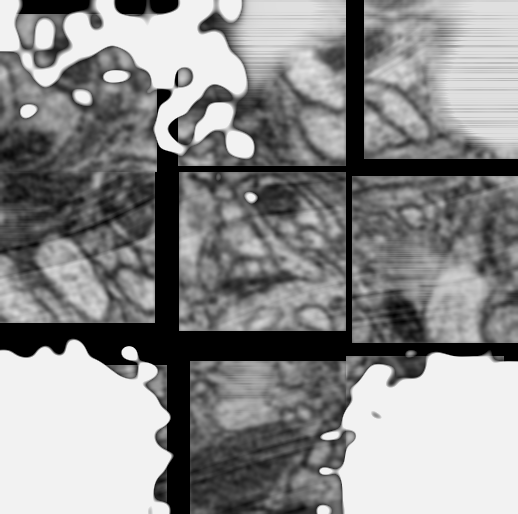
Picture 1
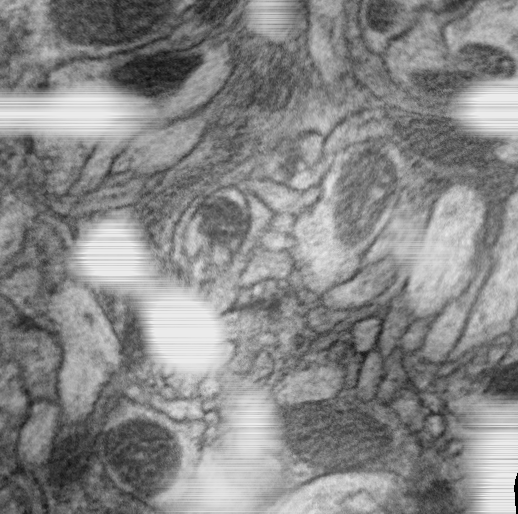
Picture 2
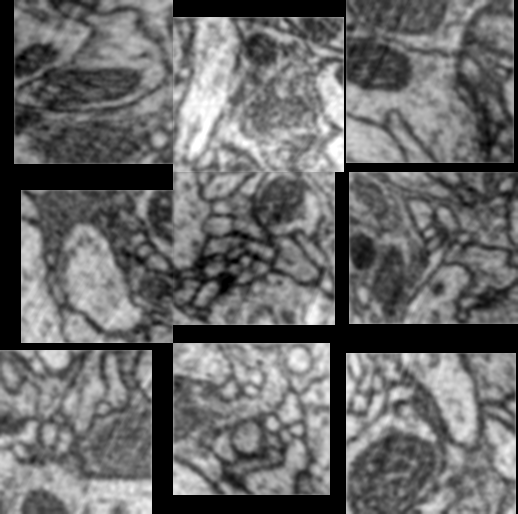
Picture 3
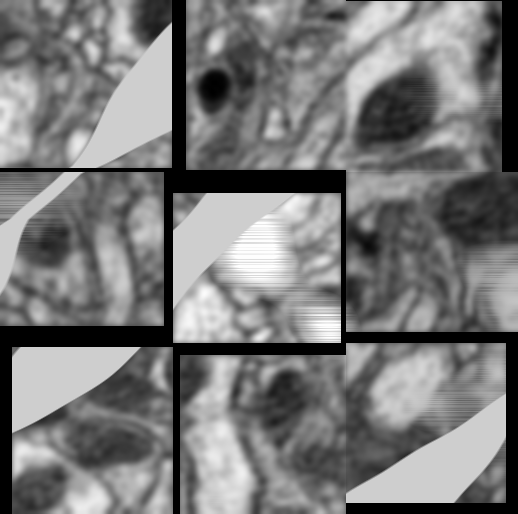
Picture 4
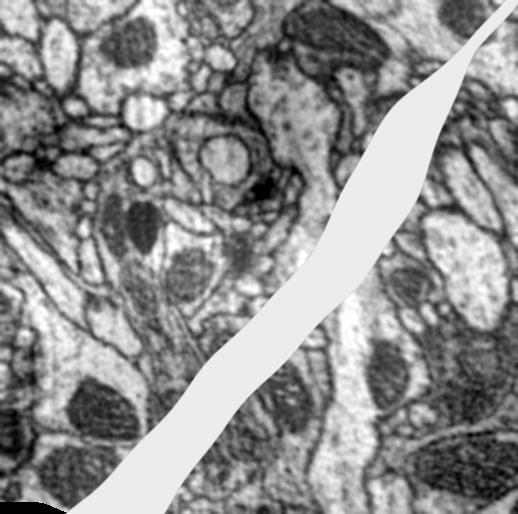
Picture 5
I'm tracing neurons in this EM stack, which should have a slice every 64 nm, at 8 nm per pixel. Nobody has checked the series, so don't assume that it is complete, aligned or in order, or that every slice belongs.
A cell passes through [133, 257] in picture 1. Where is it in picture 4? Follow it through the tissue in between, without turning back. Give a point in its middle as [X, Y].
[498, 471]

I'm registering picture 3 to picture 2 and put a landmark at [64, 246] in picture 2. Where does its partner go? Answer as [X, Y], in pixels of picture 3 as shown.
[467, 230]

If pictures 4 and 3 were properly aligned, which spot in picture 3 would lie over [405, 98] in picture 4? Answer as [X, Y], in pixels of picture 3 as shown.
[387, 75]

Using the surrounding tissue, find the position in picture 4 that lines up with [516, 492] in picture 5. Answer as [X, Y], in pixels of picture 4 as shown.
[63, 461]

